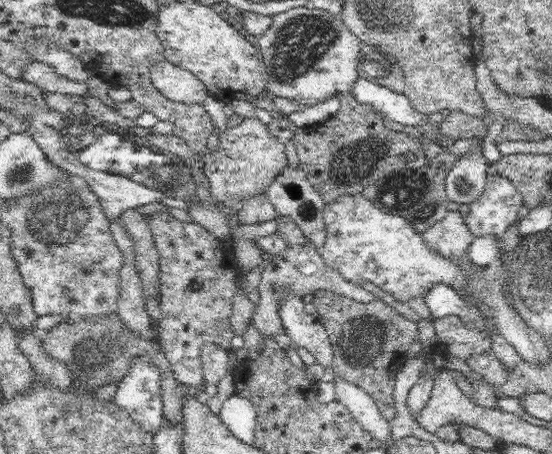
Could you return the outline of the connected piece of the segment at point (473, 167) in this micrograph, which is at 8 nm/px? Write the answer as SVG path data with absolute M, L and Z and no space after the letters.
M480 147L459 157L445 177L449 200L459 204L471 204L481 196L486 185L489 163Z

